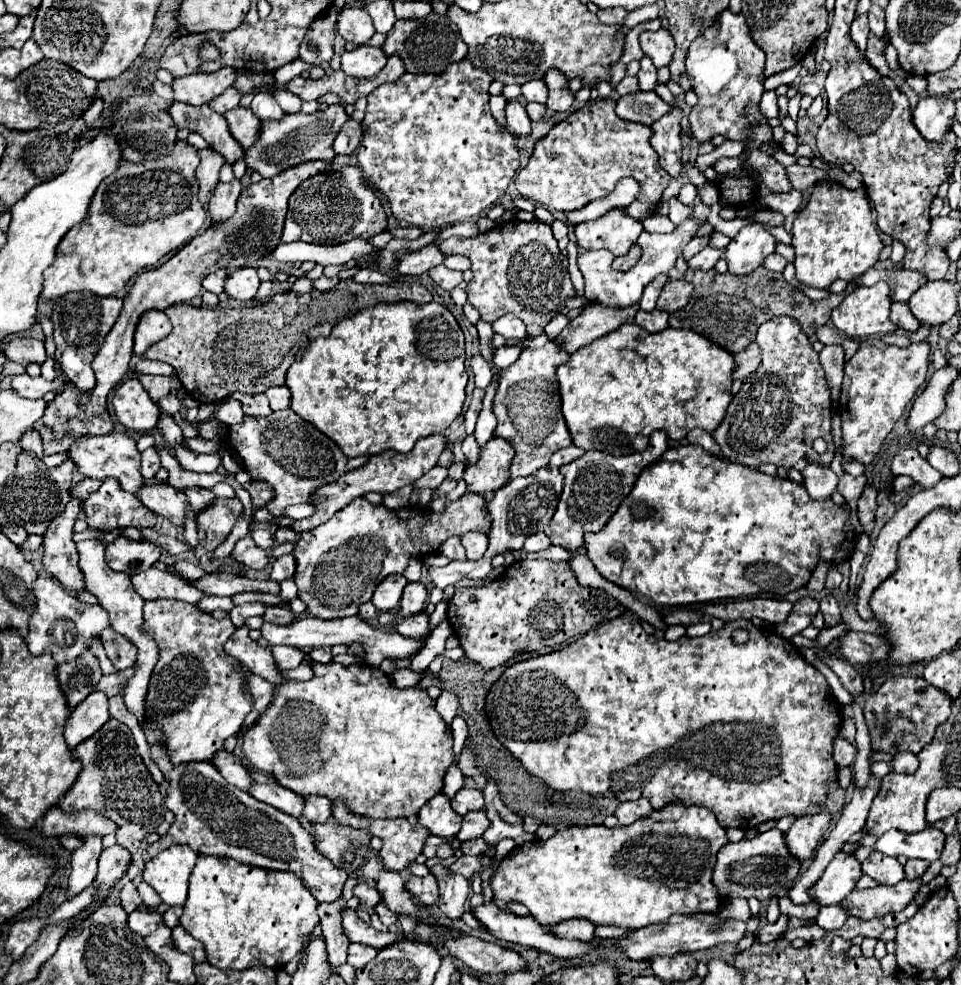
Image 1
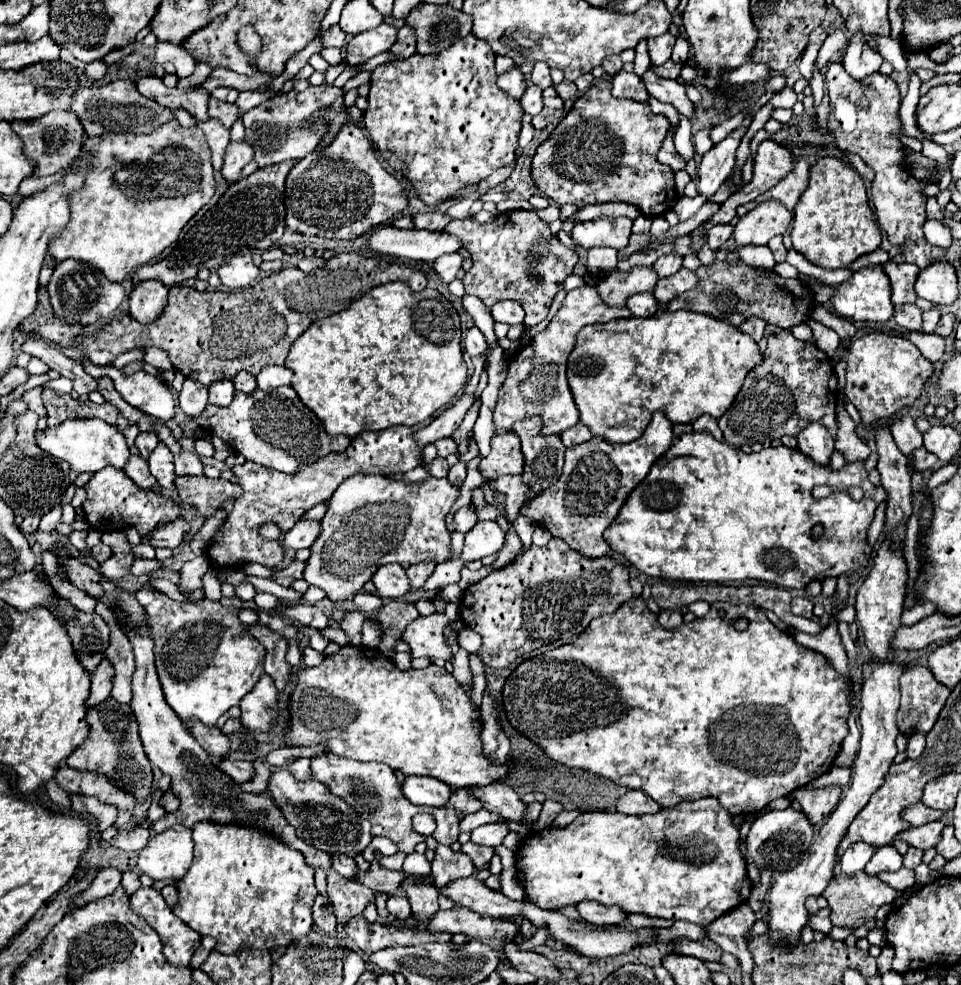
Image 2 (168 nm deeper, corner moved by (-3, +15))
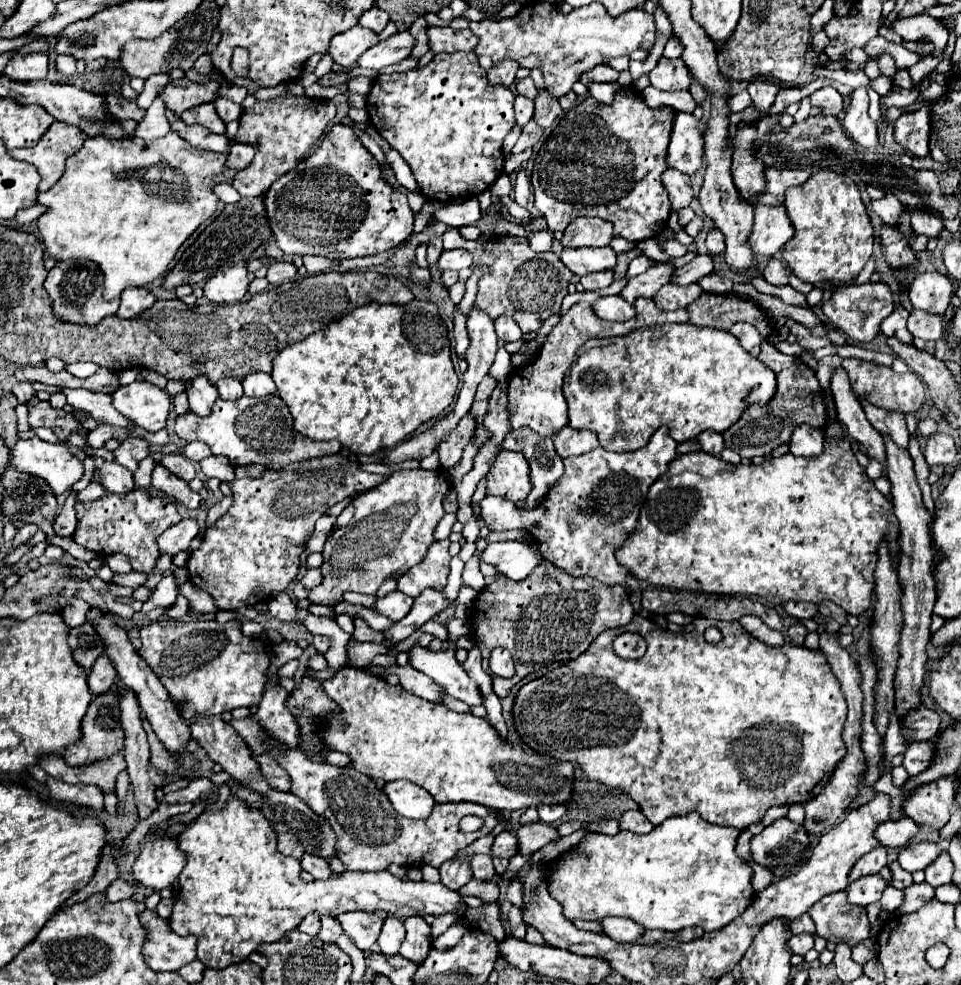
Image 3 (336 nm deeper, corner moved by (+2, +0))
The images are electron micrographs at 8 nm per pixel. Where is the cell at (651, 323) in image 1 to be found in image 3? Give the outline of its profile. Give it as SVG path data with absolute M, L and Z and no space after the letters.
M619 295L603 297L603 299L595 301L593 307L595 307L595 313L607 321L627 321L637 315L635 307L629 305L625 299L621 299Z

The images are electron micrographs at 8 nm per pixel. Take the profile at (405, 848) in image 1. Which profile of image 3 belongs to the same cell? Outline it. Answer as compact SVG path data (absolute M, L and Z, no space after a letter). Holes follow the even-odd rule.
M263 727L261 733L265 753L291 775L291 793L305 799L313 811L325 815L331 827L335 827L335 833L339 835L339 859L347 871L383 871L389 863L407 867L429 863L439 867L441 863L453 859L459 849L487 835L497 825L491 809L477 803L437 803L427 819L407 819L391 807L387 795L369 777L361 775L353 767L335 767L311 761L299 747L287 747L285 743L267 735ZM269 745L275 747L269 749ZM465 815L483 817L485 825L475 833L461 833L459 819Z

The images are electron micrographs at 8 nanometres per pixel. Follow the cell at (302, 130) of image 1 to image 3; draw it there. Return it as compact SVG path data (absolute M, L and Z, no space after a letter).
M285 95L273 101L257 101L251 109L245 109L239 119L237 141L249 143L255 149L255 157L251 165L239 171L233 179L233 187L245 197L263 195L275 179L293 171L309 153L315 143L323 137L329 121L335 117L335 103L327 99L311 99L311 97L295 97Z

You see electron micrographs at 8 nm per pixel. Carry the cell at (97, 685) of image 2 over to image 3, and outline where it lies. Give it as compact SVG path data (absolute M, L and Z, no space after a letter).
M101 655L95 661L95 665L91 667L91 673L89 673L89 679L87 679L89 681L89 691L93 695L107 693L109 687L113 685L113 681L115 681L115 677L117 677L117 671L113 669L111 661L105 655Z

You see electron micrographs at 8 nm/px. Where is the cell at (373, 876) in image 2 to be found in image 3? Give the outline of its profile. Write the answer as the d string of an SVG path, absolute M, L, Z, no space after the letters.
M231 797L219 813L201 813L177 837L177 843L187 853L187 865L179 875L179 893L169 925L179 935L195 935L199 939L197 959L213 969L241 963L259 945L281 941L289 931L299 927L307 913L337 917L347 911L381 909L399 919L407 919L411 915L439 917L447 913L465 917L469 911L461 893L441 883L403 881L389 871L349 871L335 875L335 879L305 883L299 877L299 861L277 851L277 835L261 811L249 809L237 797Z

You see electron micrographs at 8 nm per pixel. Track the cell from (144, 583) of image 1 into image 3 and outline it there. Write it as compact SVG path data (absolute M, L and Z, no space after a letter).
M123 553L109 555L109 557L107 557L107 565L111 567L111 571L117 571L117 573L131 573L131 571L133 571L127 555L123 555Z

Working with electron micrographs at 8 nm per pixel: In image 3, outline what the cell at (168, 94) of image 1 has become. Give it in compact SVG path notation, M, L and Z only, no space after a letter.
M157 96L147 109L145 117L138 123L135 136L147 141L164 137L171 130L165 112L165 104L162 98Z

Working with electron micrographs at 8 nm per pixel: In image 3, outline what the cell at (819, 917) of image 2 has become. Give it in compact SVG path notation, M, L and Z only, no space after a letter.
M809 933L793 935L793 937L789 939L791 951L793 951L793 953L799 953L799 955L805 955L809 949L813 949L813 941L815 941L815 935L809 935Z

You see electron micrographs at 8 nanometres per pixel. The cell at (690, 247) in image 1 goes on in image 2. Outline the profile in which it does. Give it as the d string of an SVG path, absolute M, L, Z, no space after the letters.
M772 140L762 142L756 152L752 180L748 184L744 184L738 192L734 192L708 222L700 224L698 230L694 230L690 234L694 248L696 250L702 248L702 242L700 242L702 234L706 234L714 224L728 224L736 216L736 208L740 204L746 204L746 202L754 200L758 194L770 190L788 172L792 172L792 166L794 166L794 156L786 148L782 148L780 144L776 144Z

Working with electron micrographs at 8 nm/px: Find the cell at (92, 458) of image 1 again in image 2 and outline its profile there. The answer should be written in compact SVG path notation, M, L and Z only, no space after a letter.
M96 418L64 420L56 428L46 428L42 432L36 432L34 440L50 456L66 460L70 464L70 470L74 470L78 474L98 472L106 466L122 468L130 458L130 450L126 446L126 440L124 440L122 432L116 426L110 426L110 424L106 424L102 420L96 420Z

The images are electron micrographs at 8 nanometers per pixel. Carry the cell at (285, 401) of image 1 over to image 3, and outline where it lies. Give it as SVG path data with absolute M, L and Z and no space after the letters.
M251 373L243 379L243 389L247 397L267 397L275 395L277 387L267 373Z

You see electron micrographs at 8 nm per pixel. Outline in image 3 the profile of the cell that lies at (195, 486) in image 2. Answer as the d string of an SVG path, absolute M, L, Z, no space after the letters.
M157 465L153 471L153 487L161 493L165 493L167 497L173 497L175 501L179 501L181 505L185 505L187 509L197 509L201 505L201 495L195 493L183 479L175 477L173 473L169 473L165 467Z

